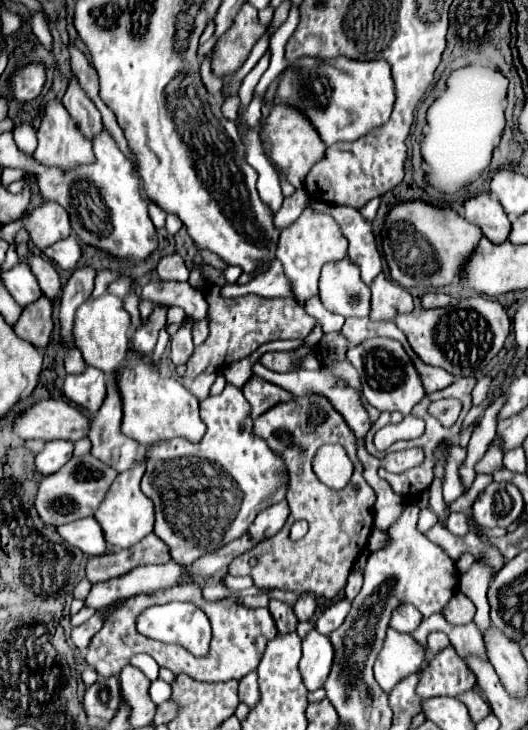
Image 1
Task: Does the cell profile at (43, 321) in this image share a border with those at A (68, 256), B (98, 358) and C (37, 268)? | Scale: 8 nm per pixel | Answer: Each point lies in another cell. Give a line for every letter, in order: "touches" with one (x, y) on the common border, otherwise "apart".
A: apart
B: apart
C: touches (48, 298)

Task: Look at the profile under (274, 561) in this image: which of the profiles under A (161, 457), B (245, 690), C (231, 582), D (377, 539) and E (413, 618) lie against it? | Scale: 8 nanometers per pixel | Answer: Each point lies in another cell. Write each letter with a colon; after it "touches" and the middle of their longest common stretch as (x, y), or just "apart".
A: touches (270, 448)
B: apart
C: touches (242, 576)
D: touches (369, 535)
E: apart

